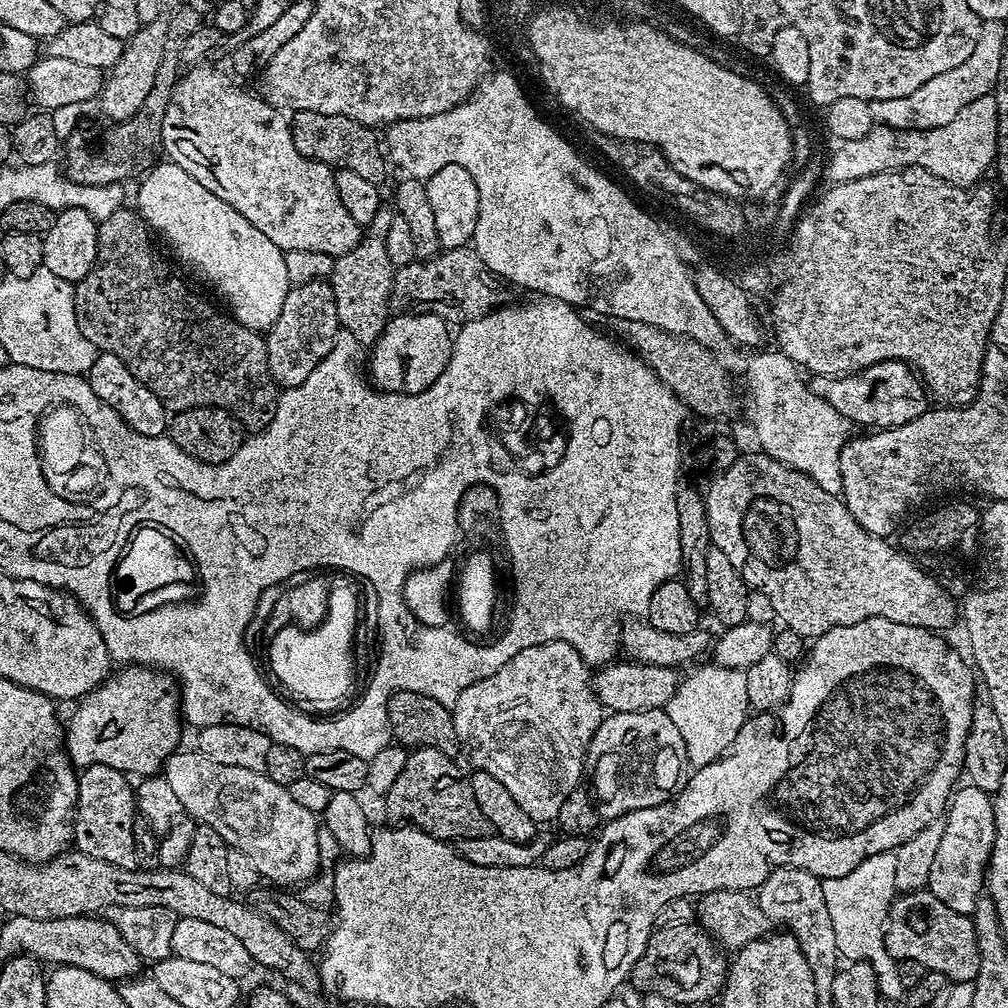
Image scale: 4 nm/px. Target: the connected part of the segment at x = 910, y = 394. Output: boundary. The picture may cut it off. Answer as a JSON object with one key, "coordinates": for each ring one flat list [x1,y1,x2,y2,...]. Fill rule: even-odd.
{"coordinates":[[883,360,874,366,864,368,860,372,853,372,851,376,820,378,815,383,814,391,823,400,830,402,830,406,834,406,834,410,838,410,840,416,845,416,853,425,865,424,868,427,865,429,868,430,906,426,906,422,918,418,922,413,927,412,930,407,930,400,926,395,925,385,914,371,913,365,904,364,901,360]]}

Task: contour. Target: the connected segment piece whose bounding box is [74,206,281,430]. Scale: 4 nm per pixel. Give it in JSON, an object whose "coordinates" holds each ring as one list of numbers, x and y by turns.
{"coordinates":[[122,206,118,210,114,210,114,214,110,214,110,218,99,221,98,227,98,254,94,266,90,270,90,274,86,274,86,278,75,281,74,284,76,289,76,317,82,334,86,334,86,338,100,352,109,352,118,358,122,358,122,362,126,362,130,374,134,374,134,378,138,378,138,382,142,382,147,388,154,390,154,394,158,394,158,398,169,413,175,414,187,408,225,408,227,412,233,412,240,419,245,429,260,430,263,429,265,424,269,424,276,413,276,404,280,400,281,389,272,378,267,360,265,337,253,328,242,326,232,315,225,314,223,311,220,313,210,301,203,300,196,292,191,292,188,289,187,282,182,277,176,276,175,270,168,265,167,258,156,249,156,244,152,241,154,239,153,233,135,207]]}

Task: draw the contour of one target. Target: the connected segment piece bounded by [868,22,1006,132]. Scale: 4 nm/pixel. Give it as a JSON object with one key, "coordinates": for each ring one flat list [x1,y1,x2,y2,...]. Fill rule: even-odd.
{"coordinates":[[988,22,980,29,978,46,974,46,974,54,966,58,966,62,961,62,959,66,954,66,954,70,946,70,943,74,938,74,935,78,930,78,930,82,922,82,914,94,906,94,906,98,886,98,885,100,869,100,870,114,877,125,886,128,901,128,907,132,925,132,938,126,946,126,946,122,952,122,958,116,958,110,966,110,974,98,993,95,996,83,998,82,998,66,1002,63,1002,46,1006,43,1004,36,1005,25,1000,22]]}

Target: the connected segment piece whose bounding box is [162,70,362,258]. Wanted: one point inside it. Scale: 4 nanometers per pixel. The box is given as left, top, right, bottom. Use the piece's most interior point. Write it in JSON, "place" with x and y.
{"place":[241,148]}

